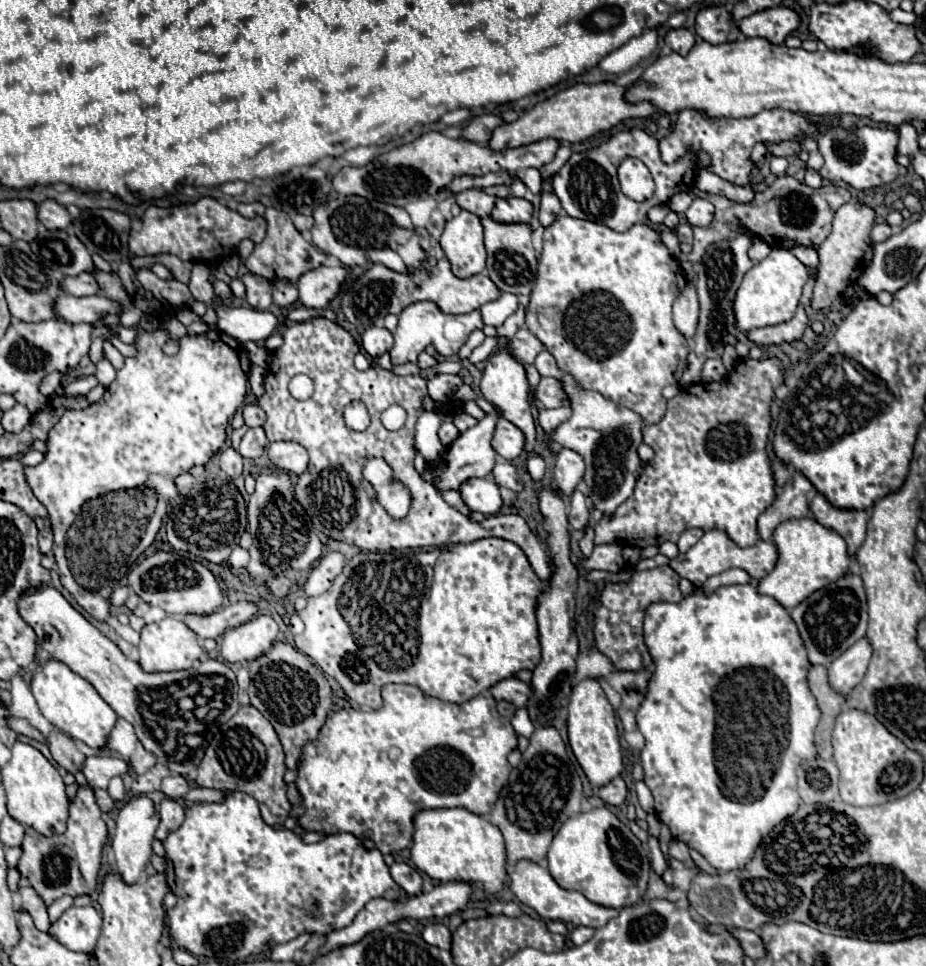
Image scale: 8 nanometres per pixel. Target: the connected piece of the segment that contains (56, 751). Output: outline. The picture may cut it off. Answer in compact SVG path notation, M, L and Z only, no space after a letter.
M48 734L48 746L50 752L54 756L54 760L70 774L76 774L82 770L82 764L86 760L86 756L82 752L78 752L78 748L72 744L72 740L68 736L62 734Z

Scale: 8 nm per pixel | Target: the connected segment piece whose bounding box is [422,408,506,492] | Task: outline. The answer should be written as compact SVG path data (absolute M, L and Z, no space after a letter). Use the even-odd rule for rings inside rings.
M494 408L476 426L472 426L464 434L460 434L458 440L454 440L452 446L448 446L442 464L438 468L432 468L430 474L422 474L424 480L428 480L428 482L436 480L438 492L440 490L458 490L464 480L478 478L478 476L488 476L492 472L494 464L505 462L506 460L492 448L492 436L494 436L496 422L498 422L500 416L502 416L502 412L498 408Z

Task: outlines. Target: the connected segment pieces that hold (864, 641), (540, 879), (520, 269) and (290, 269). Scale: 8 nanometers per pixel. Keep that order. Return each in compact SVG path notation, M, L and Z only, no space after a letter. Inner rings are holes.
M860 638L858 642L854 642L828 668L832 688L836 688L836 692L840 692L840 694L848 694L864 678L870 656L872 656L872 646L870 646L868 638Z
M518 860L514 864L514 868L510 870L508 874L510 878L510 890L512 894L526 906L534 908L538 912L540 918L544 920L560 920L560 922L566 922L566 924L572 924L572 926L590 926L590 928L602 928L608 920L616 918L618 916L618 910L616 908L606 908L606 906L600 906L596 902L590 902L584 894L580 892L574 892L574 890L564 890L560 888L554 878L550 876L550 872L542 866L538 866L536 862L530 862L530 860Z
M482 218L482 226L484 226L484 244L488 252L490 280L502 292L510 292L516 296L520 294L528 296L532 292L536 270L538 270L530 226L528 224L500 224L500 222L494 222L492 218Z
M266 208L264 212L266 222L268 222L268 230L266 230L266 238L254 246L252 254L244 260L246 268L256 274L256 276L264 276L264 278L288 278L292 284L294 280L298 280L304 272L320 266L328 256L324 256L324 252L320 252L316 246L312 246L310 242L306 242L302 238L302 234L294 228L290 216L286 216L286 212L276 210L276 208Z

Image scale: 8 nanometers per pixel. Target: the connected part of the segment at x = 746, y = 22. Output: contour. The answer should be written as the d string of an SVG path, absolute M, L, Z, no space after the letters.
M768 8L764 12L756 12L738 22L738 28L744 36L760 36L772 44L782 46L786 36L798 26L800 18L790 8Z

